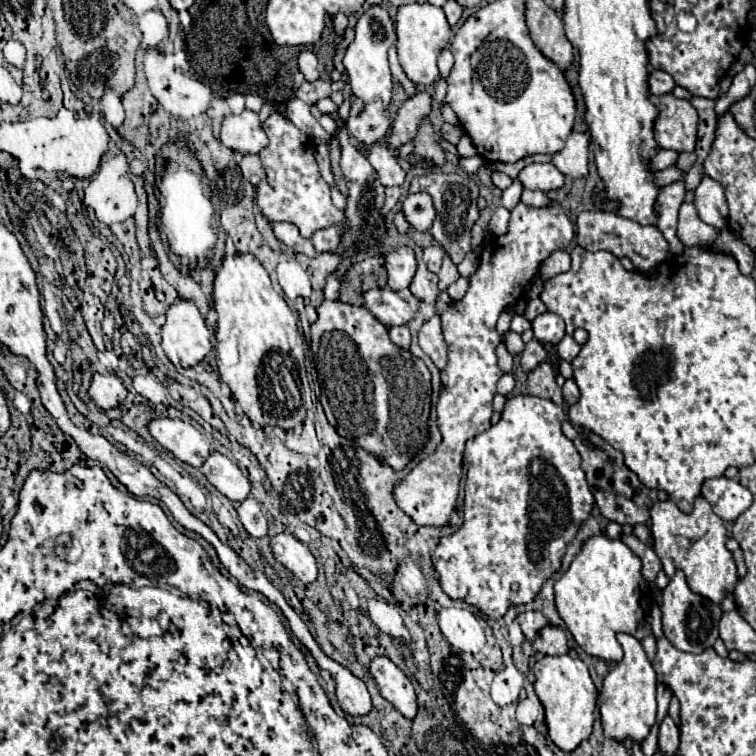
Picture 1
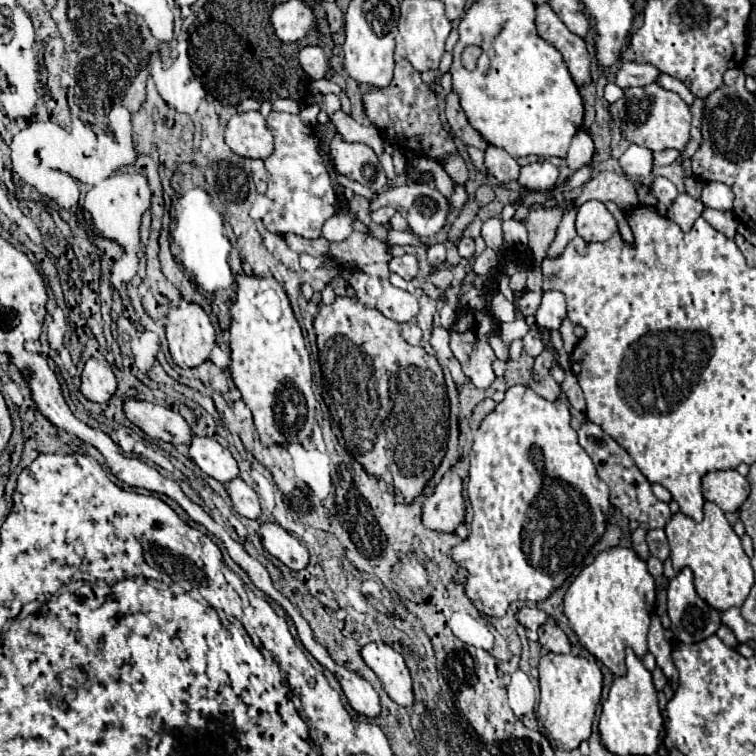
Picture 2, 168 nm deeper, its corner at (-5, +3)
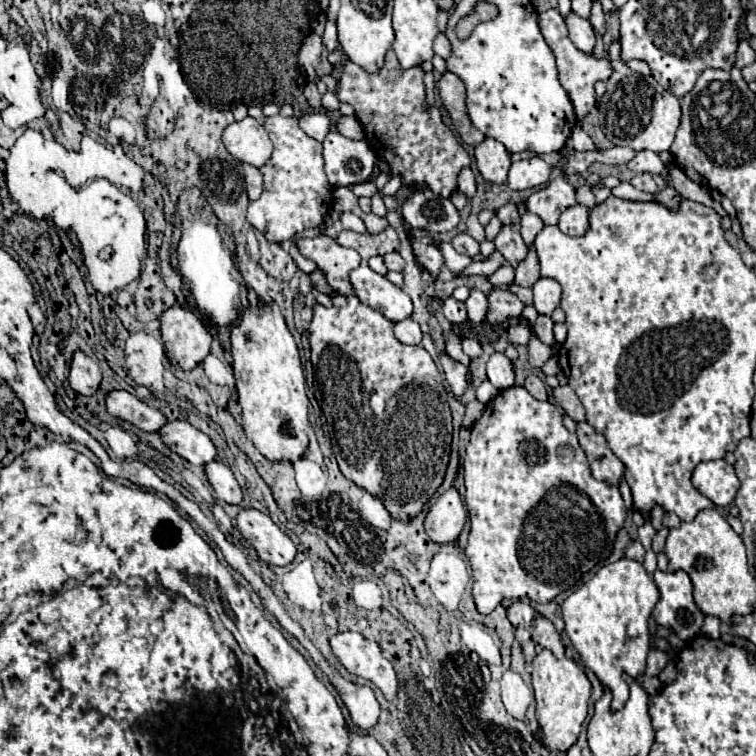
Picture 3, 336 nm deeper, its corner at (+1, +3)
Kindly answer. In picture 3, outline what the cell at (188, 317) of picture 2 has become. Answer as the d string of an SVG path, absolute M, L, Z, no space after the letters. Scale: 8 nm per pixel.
M178 303L162 313L160 325L162 341L170 359L174 359L184 371L194 369L210 353L212 335L192 311Z

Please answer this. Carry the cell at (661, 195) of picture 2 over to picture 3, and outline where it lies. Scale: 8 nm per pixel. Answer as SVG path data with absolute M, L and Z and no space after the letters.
M642 173L642 175L636 175L632 181L630 181L636 189L640 191L646 191L646 193L656 193L658 191L658 185L654 181L654 177L650 173Z

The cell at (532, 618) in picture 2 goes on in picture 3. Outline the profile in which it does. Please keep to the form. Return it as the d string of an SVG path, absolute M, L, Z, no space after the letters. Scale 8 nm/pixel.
M516 601L510 609L508 609L508 619L514 627L528 627L534 619L534 609L522 601Z

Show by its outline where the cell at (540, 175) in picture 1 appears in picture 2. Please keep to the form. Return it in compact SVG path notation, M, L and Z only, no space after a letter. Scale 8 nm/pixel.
M548 161L524 165L524 167L520 169L520 177L518 177L518 183L520 183L522 187L530 189L530 191L554 187L556 181L558 181L558 167L554 167L554 165L548 163Z

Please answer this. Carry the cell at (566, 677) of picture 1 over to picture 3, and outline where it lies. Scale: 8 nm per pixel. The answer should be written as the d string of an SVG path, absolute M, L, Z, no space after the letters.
M542 651L540 655L534 657L532 661L532 685L536 691L536 719L544 735L544 743L552 751L568 751L580 735L582 723L588 713L588 701L592 693L592 685L582 669L572 659L556 659L550 651Z

